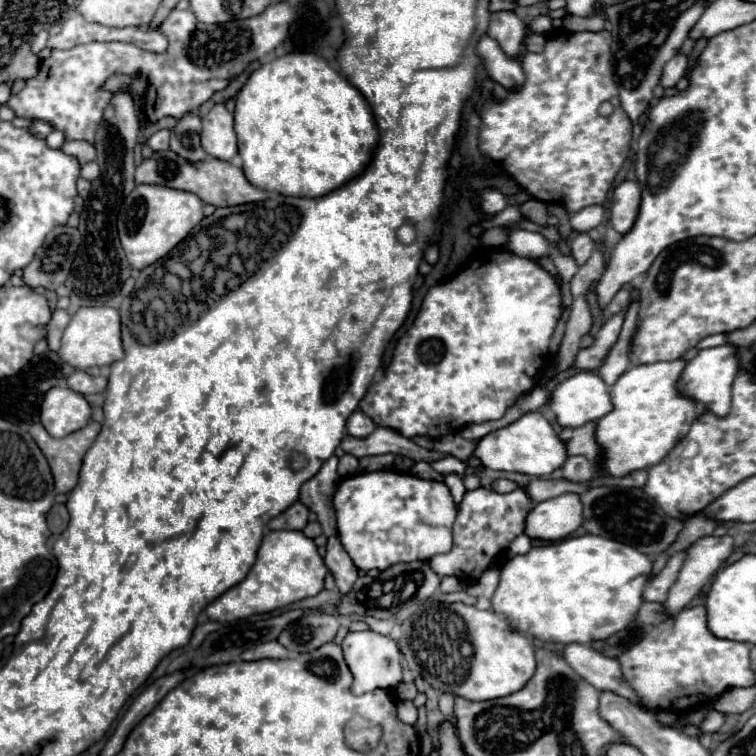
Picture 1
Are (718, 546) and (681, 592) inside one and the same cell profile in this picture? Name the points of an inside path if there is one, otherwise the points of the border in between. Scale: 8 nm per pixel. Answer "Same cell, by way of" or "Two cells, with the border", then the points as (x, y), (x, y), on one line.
Same cell, by way of (692, 581)

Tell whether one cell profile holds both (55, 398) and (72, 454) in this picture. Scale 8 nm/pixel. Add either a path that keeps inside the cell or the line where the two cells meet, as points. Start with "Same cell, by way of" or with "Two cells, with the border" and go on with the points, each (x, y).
Two cells, with the border (39, 422), (41, 422), (44, 429), (52, 437), (62, 438), (67, 437), (70, 433), (75, 433), (78, 429), (83, 429), (90, 421)

